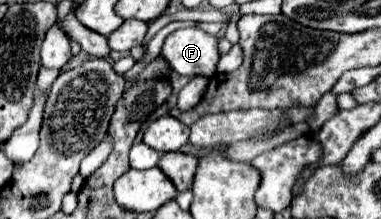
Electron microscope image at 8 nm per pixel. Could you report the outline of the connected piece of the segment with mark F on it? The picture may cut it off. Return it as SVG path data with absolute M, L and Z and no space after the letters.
M200 27L172 31L162 47L164 61L180 75L204 75L210 77L216 71L218 39L202 31Z

